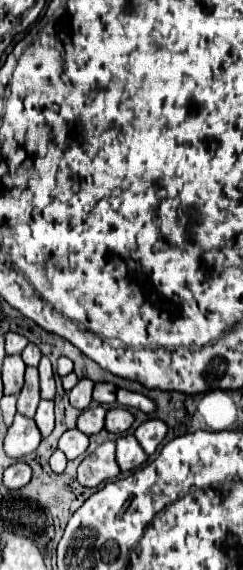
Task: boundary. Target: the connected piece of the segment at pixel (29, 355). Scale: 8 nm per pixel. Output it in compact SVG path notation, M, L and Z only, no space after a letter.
M30 342L30 344L24 348L24 352L22 352L22 360L26 362L26 366L38 366L40 358L42 358L42 352L40 352L40 348L38 348L36 344L32 344L32 342Z

